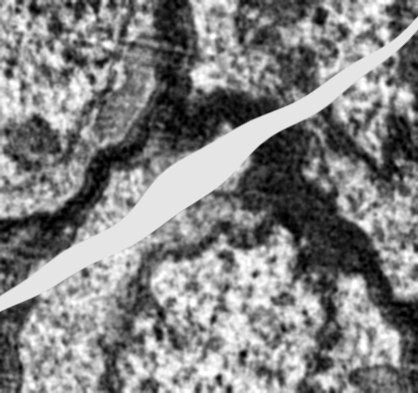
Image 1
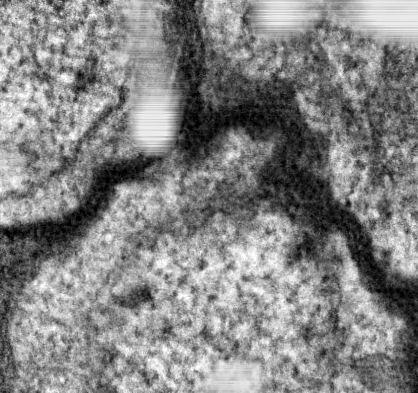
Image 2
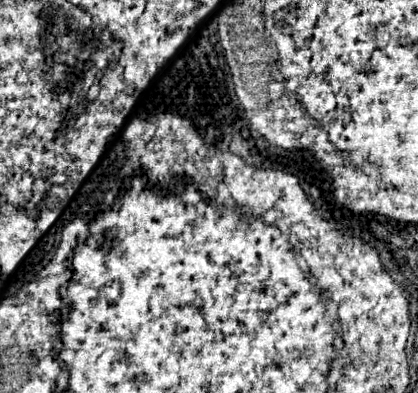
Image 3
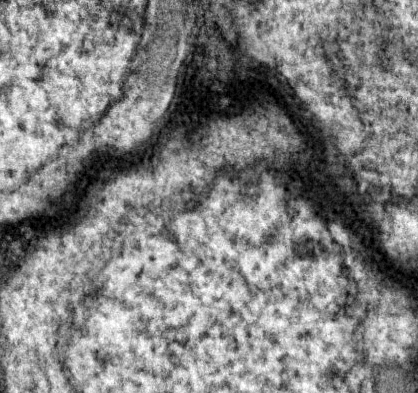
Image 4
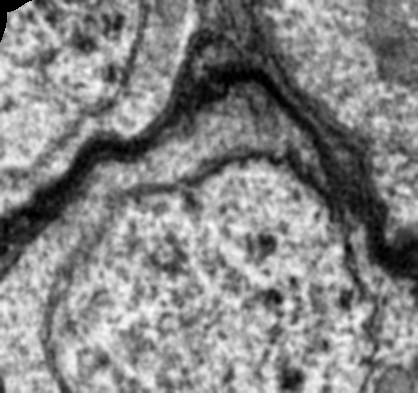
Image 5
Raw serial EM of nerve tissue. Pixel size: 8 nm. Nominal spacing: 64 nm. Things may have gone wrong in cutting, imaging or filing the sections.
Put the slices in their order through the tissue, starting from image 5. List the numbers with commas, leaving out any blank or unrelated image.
5, 4, 3, 2, 1

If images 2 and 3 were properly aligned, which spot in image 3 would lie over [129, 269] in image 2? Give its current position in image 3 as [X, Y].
[281, 264]

